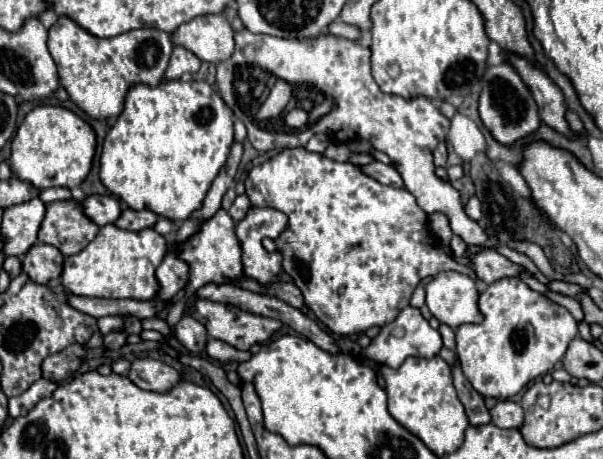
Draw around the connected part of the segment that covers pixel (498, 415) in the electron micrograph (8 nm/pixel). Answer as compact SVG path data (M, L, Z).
M500 400L490 410L490 416L498 428L520 428L524 424L524 410L518 402L512 400Z

